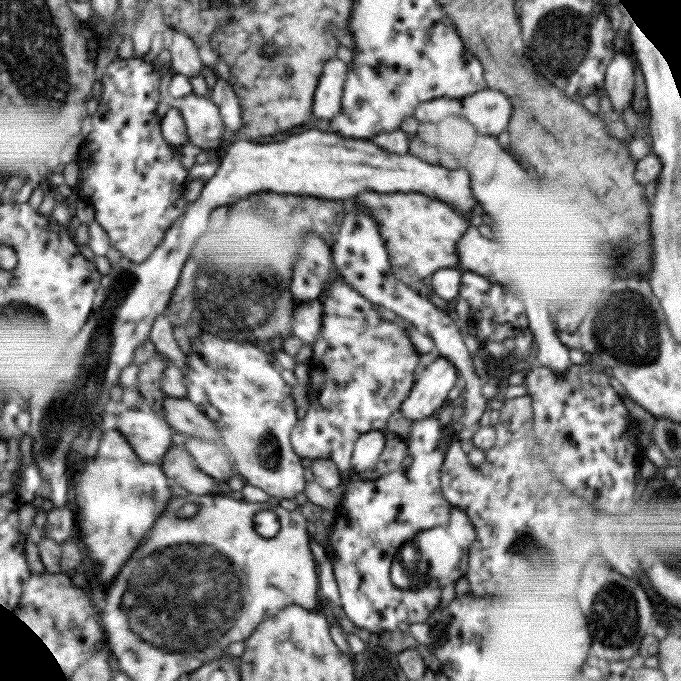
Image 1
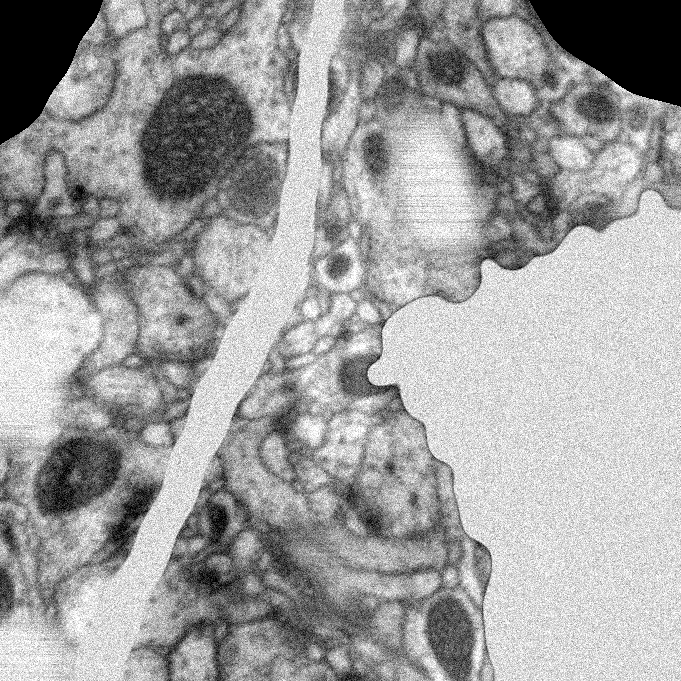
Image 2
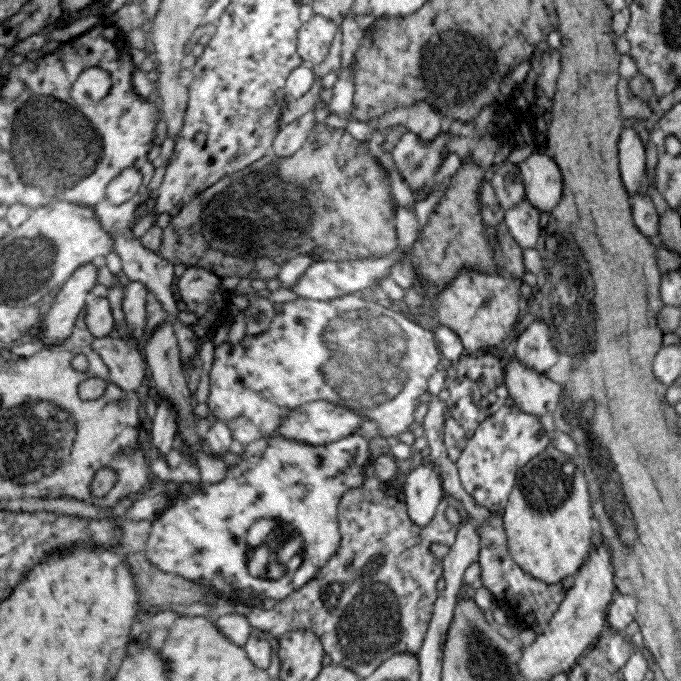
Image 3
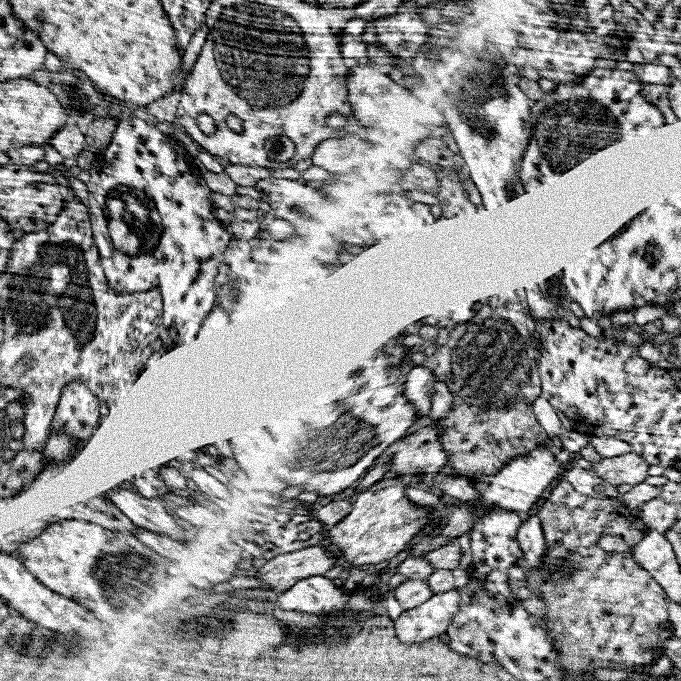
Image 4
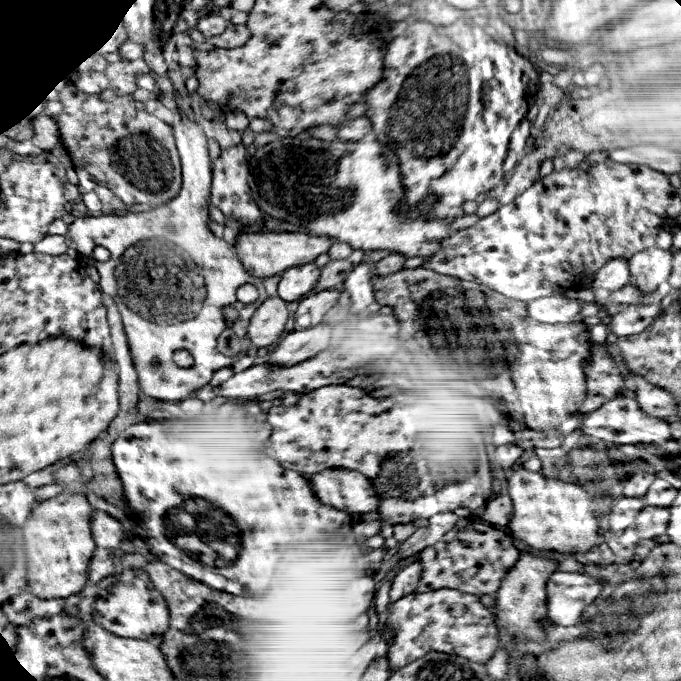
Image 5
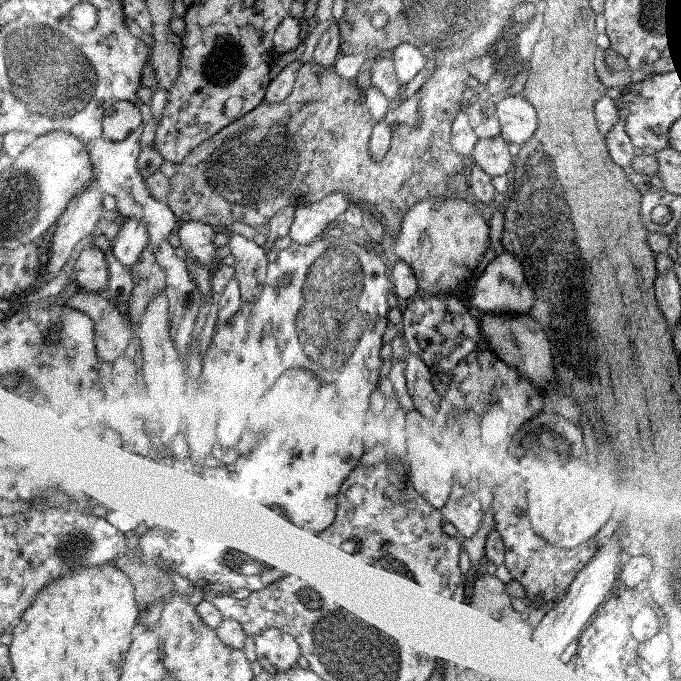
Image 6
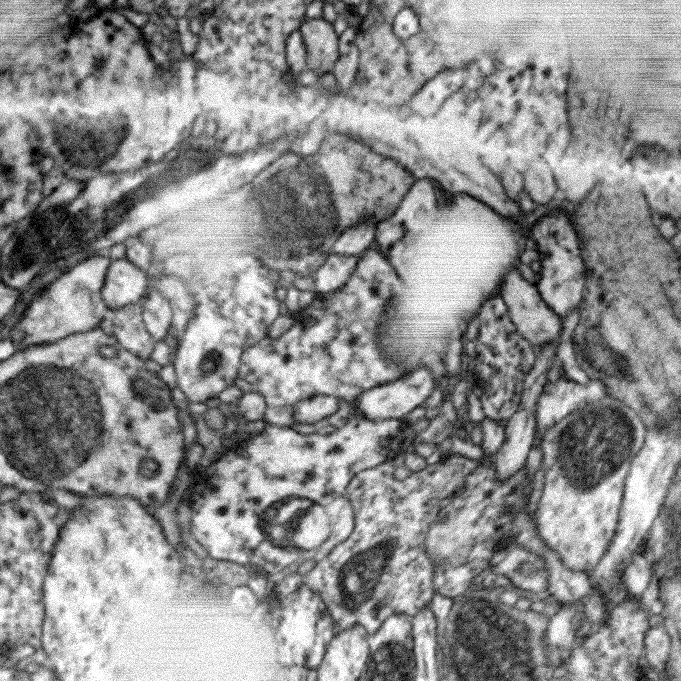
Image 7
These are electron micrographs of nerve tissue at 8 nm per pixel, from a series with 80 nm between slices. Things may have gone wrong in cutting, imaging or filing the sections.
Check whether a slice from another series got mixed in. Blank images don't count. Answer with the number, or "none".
2

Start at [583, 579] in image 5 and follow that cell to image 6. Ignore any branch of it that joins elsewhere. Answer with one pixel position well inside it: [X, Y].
[502, 286]

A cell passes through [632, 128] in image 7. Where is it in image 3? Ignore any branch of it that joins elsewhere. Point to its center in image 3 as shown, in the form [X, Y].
[631, 151]

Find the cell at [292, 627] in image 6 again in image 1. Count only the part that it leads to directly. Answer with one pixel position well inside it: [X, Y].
[532, 541]

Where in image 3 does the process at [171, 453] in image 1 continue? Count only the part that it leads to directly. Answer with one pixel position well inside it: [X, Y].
[126, 369]

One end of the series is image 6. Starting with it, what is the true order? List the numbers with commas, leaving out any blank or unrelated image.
6, 3, 5, 4, 7, 1

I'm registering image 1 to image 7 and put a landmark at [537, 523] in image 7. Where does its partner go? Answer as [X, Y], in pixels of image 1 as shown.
[634, 401]

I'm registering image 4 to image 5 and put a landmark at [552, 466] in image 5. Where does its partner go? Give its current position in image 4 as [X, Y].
[408, 494]

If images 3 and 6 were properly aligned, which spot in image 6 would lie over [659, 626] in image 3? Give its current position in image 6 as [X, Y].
[670, 584]

